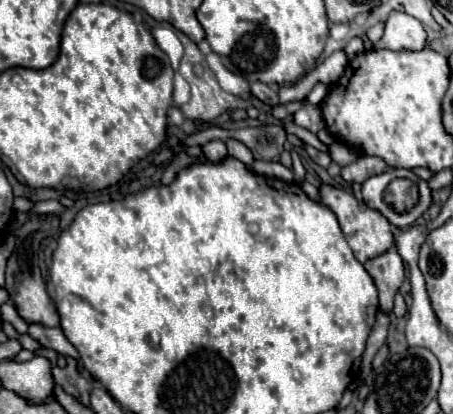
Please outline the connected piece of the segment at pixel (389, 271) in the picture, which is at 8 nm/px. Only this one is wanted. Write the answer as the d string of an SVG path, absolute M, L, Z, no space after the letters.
M391 247L383 255L369 259L365 263L365 271L373 277L375 287L379 291L379 309L383 313L391 313L393 297L405 279L405 269L403 261L399 259L399 253Z

